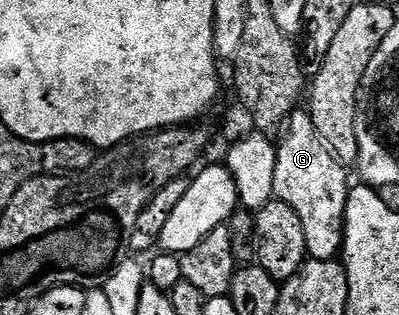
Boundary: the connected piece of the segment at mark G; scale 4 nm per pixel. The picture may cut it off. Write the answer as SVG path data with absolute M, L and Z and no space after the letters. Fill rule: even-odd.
M299 108L286 119L284 123L284 131L282 142L277 143L278 155L276 156L276 184L274 185L274 198L279 202L286 202L292 208L292 212L296 212L296 216L300 216L300 224L304 224L304 244L306 245L307 255L315 262L332 262L335 261L343 253L344 235L346 233L346 201L350 195L351 183L346 183L347 167L336 160L336 156L332 156L332 152L328 148L328 144L324 144L324 140L320 140L320 132L316 132L316 124L312 124L309 113L305 109Z

